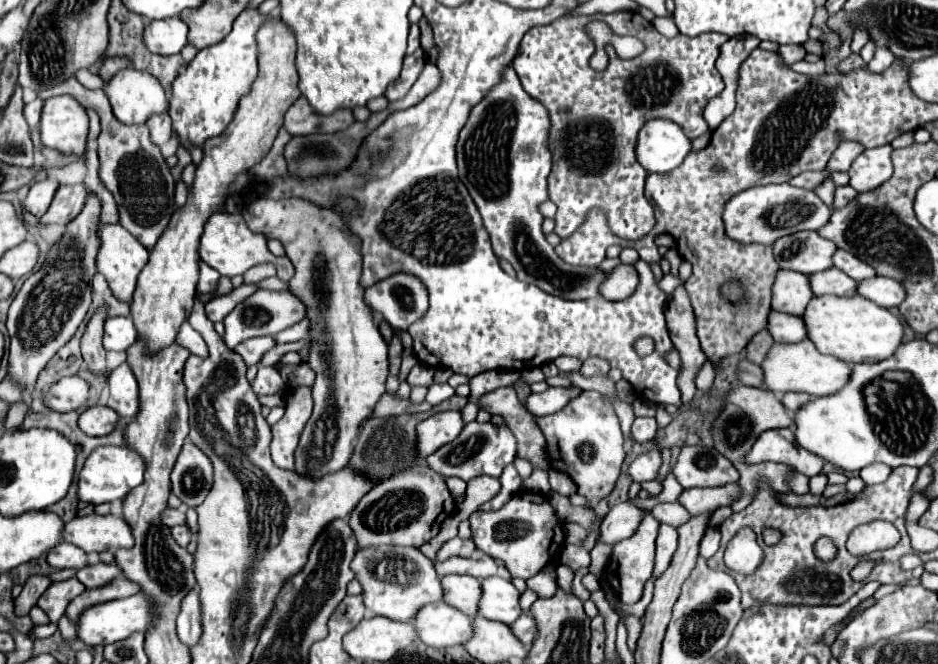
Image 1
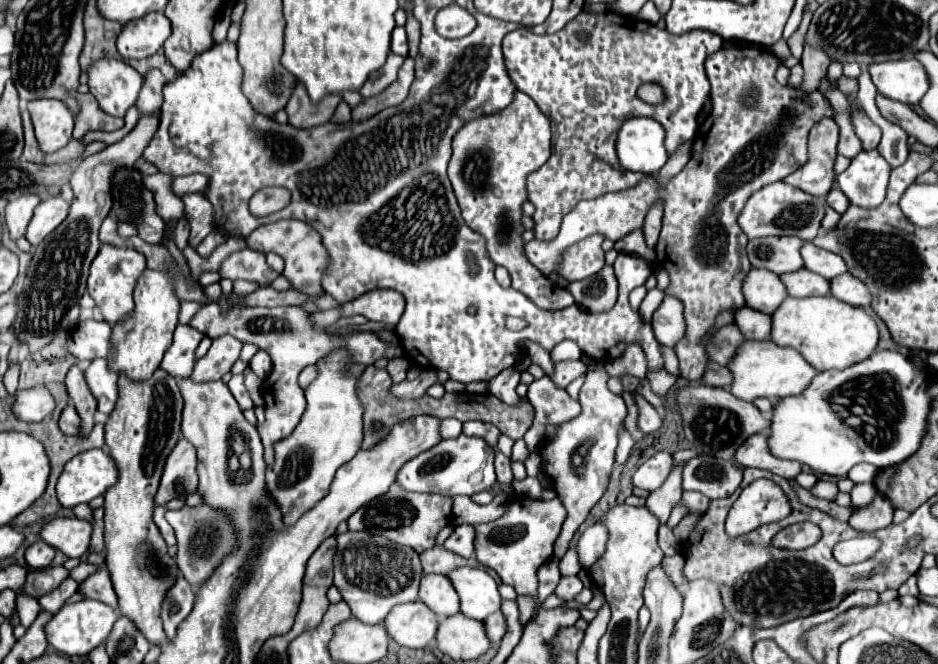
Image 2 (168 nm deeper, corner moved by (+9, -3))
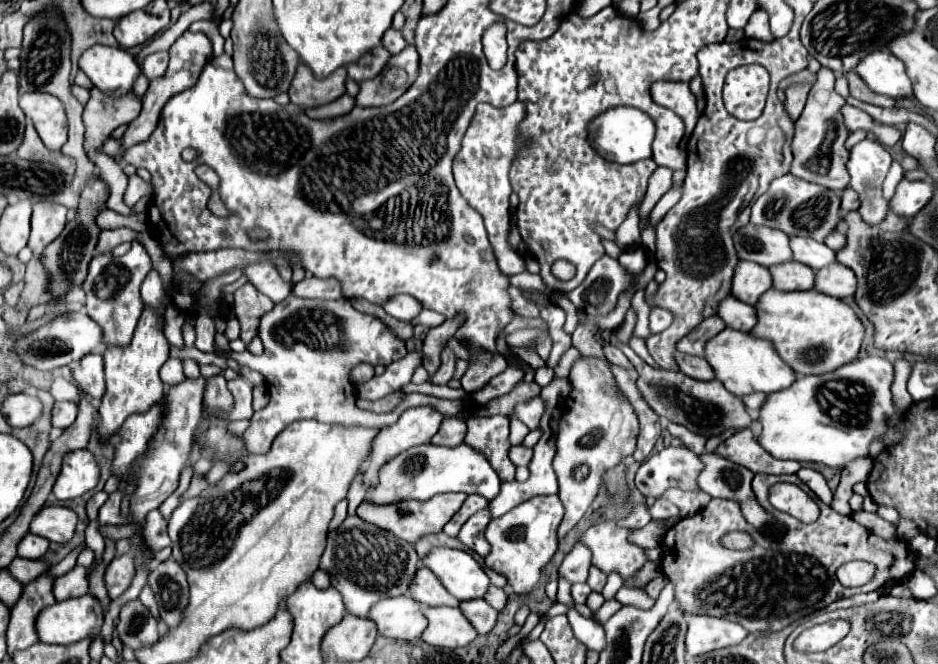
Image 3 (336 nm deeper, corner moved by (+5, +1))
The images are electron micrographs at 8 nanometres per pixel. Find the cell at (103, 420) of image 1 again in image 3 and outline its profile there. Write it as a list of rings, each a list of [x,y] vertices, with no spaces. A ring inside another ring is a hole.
[[[55,402],[53,408],[53,428],[65,430],[77,418],[77,404],[75,402]]]

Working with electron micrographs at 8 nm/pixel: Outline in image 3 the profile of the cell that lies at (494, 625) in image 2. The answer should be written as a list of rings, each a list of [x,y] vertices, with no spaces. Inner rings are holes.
[[[471,600],[461,604],[461,610],[465,616],[469,616],[469,622],[477,628],[479,634],[489,634],[497,624],[497,610],[485,602],[485,600]]]

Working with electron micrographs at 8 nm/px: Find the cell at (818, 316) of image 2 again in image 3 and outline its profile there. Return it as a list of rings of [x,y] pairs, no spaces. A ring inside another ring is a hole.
[[[773,288],[773,292],[761,296],[761,304],[757,304],[757,316],[759,322],[751,336],[771,340],[779,356],[799,376],[833,372],[843,364],[857,360],[865,338],[865,326],[855,310],[843,300],[817,290],[779,292]]]

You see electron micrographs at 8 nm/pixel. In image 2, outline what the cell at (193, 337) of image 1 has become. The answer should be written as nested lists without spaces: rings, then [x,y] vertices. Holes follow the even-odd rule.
[[[179,324],[175,330],[173,344],[161,362],[161,370],[171,372],[171,376],[179,378],[179,380],[191,376],[193,366],[195,366],[195,348],[199,346],[199,342],[203,338],[205,338],[203,332],[199,332],[191,326]]]

